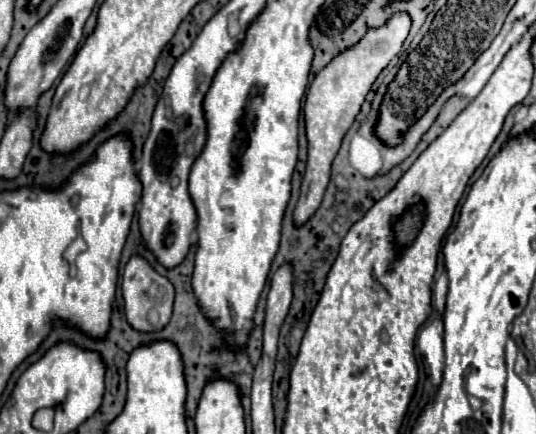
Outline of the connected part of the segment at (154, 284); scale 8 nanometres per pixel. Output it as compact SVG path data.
M139 254L131 256L131 260L125 266L121 288L123 288L123 300L125 300L125 316L135 330L155 332L155 330L161 330L169 322L171 310L173 310L175 288L143 256Z

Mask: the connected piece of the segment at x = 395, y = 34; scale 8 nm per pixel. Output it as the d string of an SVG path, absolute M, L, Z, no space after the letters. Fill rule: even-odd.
M405 14L393 16L383 28L369 30L363 40L351 48L341 52L327 68L323 68L313 84L307 90L307 100L303 106L305 114L305 132L307 132L307 170L301 184L301 196L297 200L297 206L293 210L293 224L303 226L311 214L319 208L325 188L329 184L329 172L331 162L341 146L341 140L345 132L355 122L355 116L359 114L367 92L371 90L373 82L381 74L381 70L391 62L393 56L397 56L403 50L403 42L409 34L411 20Z

